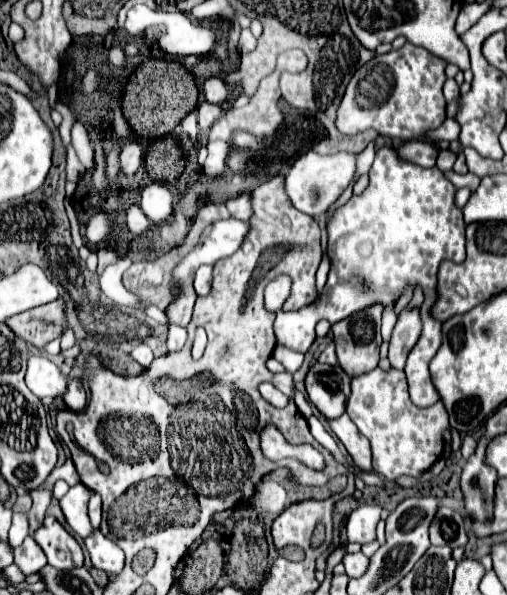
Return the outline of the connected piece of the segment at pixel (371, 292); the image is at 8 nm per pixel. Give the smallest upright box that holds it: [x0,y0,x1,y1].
[274,146,466,408]

